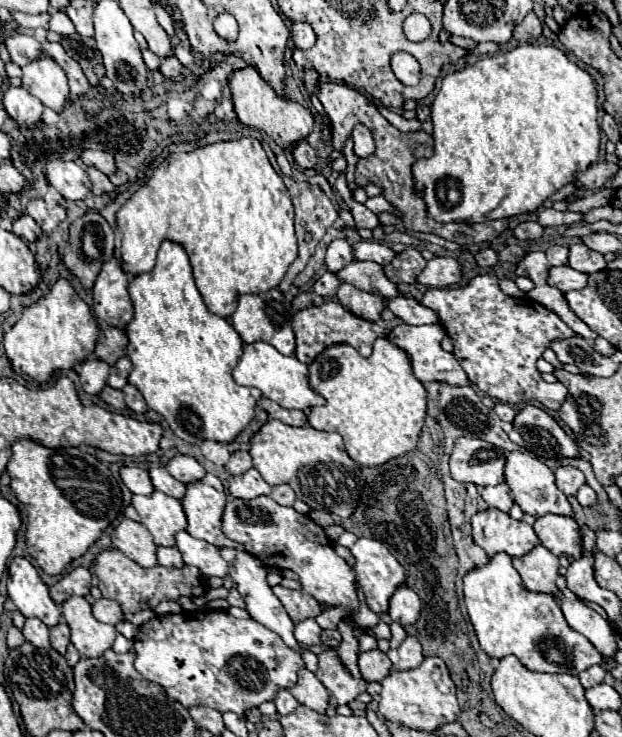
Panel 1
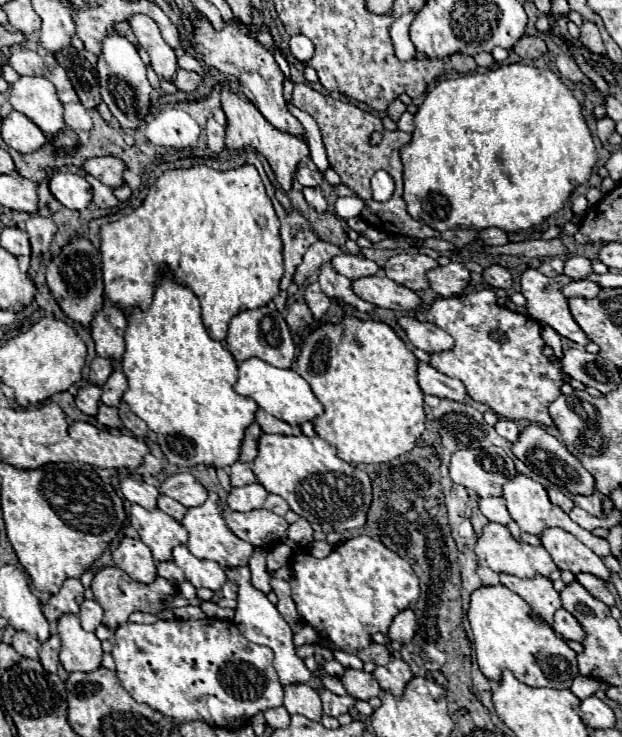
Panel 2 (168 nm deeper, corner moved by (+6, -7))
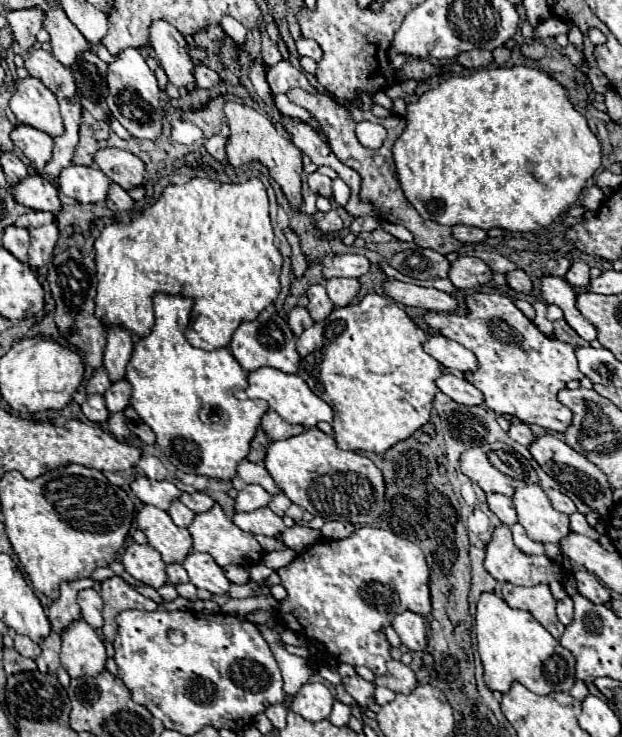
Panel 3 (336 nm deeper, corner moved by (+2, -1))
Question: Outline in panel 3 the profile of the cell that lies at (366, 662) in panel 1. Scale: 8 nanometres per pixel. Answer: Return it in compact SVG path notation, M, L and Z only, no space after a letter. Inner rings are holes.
M344 676L342 678L342 684L346 688L346 692L360 704L360 706L372 706L376 700L374 700L374 684L364 680L362 676Z

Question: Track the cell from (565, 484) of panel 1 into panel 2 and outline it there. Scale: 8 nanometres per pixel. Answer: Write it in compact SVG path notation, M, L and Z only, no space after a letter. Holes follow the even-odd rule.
M550 488L550 490L548 490L548 496L550 496L550 502L556 504L558 508L562 508L564 512L570 512L572 506L574 506L572 500L570 500L562 490L558 490L558 488Z

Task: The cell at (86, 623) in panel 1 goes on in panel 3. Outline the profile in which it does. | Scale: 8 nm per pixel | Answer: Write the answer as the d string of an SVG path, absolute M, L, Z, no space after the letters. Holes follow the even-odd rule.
M82 618L62 630L60 662L72 678L96 676L104 670L106 650L96 630Z

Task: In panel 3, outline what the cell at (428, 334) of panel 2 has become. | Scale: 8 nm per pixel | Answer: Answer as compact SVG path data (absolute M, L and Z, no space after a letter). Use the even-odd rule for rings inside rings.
M428 334L426 342L424 342L424 350L436 358L442 366L452 368L452 370L460 370L460 372L468 372L468 370L476 370L478 362L476 356L460 346L456 340L450 340L442 334Z

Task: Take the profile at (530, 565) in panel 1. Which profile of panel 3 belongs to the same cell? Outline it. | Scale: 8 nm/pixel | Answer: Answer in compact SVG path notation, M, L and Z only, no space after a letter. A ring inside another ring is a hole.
M502 582L502 598L510 608L530 612L556 640L564 634L564 626L556 618L556 600L550 592L550 586L514 586L510 582Z

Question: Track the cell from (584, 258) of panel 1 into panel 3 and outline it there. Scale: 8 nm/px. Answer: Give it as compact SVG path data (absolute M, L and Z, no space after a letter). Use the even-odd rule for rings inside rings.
M582 260L578 262L572 262L568 274L566 274L566 280L574 286L574 288L584 288L590 280L590 266Z

